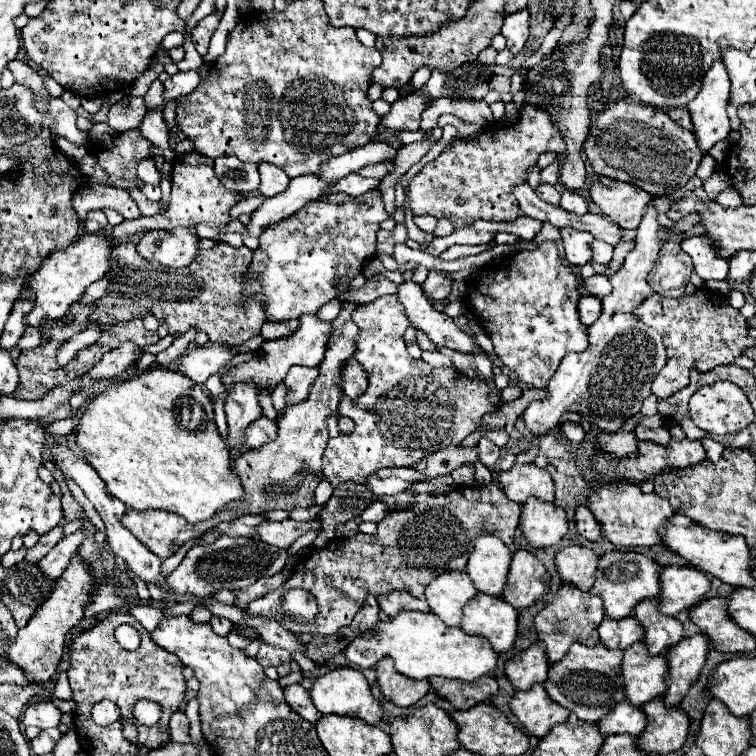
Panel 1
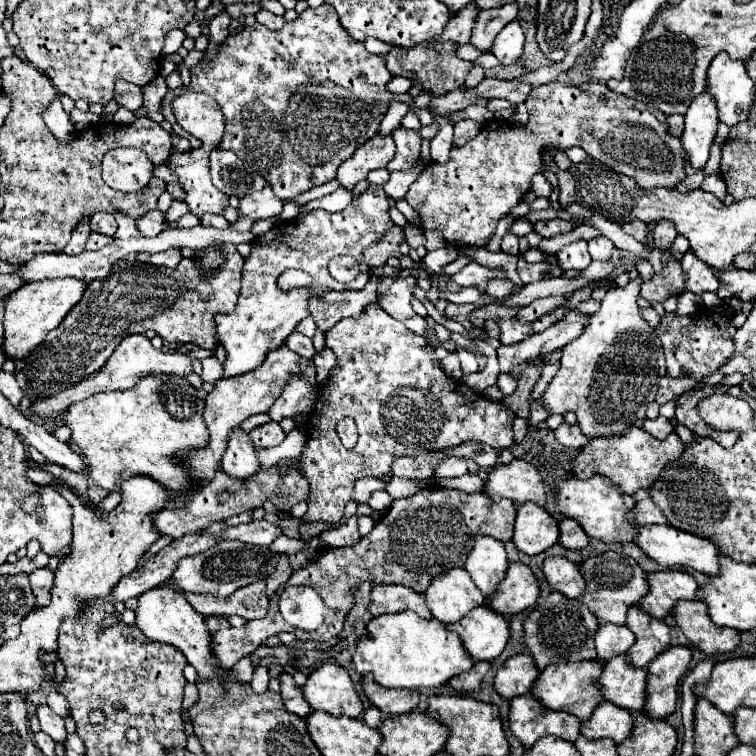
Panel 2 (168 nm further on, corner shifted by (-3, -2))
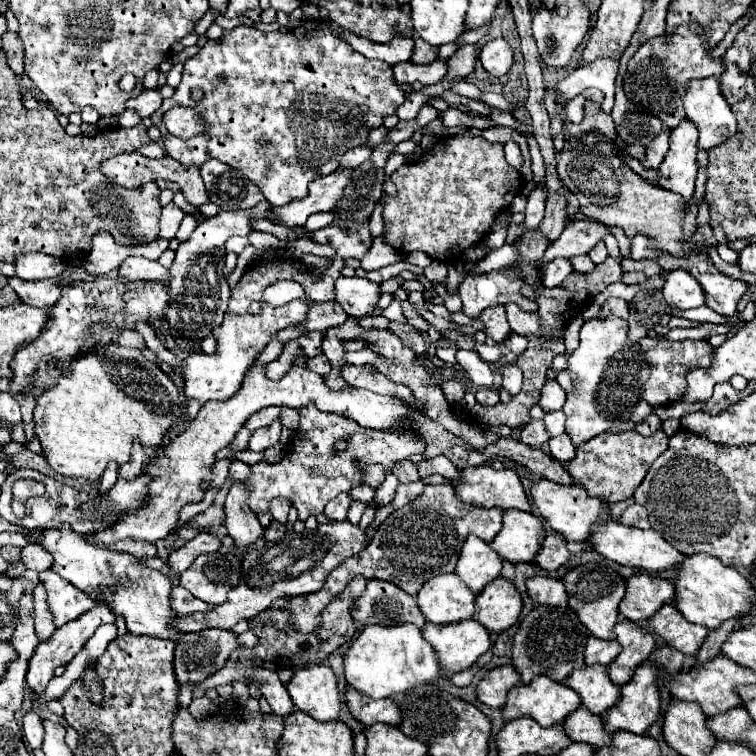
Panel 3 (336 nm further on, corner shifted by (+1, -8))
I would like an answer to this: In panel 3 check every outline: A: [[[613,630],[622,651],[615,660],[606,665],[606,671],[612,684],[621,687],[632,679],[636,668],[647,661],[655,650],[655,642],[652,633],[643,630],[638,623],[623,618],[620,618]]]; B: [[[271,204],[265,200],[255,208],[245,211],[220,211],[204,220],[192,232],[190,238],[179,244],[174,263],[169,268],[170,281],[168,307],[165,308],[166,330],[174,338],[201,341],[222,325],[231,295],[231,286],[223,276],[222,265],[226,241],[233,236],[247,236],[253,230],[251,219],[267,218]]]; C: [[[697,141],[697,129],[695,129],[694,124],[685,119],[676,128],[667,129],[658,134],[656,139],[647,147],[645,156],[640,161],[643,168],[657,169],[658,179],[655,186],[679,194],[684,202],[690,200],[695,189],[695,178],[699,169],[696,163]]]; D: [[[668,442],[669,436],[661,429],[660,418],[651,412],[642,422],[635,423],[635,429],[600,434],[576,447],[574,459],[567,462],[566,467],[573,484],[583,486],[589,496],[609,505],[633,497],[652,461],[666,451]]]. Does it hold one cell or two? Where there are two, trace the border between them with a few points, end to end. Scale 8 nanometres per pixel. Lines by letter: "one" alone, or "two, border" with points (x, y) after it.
A: one
B: one
C: two, border (669, 130), (669, 145), (657, 169)
D: two, border (635, 428), (641, 435), (649, 435), (660, 429)

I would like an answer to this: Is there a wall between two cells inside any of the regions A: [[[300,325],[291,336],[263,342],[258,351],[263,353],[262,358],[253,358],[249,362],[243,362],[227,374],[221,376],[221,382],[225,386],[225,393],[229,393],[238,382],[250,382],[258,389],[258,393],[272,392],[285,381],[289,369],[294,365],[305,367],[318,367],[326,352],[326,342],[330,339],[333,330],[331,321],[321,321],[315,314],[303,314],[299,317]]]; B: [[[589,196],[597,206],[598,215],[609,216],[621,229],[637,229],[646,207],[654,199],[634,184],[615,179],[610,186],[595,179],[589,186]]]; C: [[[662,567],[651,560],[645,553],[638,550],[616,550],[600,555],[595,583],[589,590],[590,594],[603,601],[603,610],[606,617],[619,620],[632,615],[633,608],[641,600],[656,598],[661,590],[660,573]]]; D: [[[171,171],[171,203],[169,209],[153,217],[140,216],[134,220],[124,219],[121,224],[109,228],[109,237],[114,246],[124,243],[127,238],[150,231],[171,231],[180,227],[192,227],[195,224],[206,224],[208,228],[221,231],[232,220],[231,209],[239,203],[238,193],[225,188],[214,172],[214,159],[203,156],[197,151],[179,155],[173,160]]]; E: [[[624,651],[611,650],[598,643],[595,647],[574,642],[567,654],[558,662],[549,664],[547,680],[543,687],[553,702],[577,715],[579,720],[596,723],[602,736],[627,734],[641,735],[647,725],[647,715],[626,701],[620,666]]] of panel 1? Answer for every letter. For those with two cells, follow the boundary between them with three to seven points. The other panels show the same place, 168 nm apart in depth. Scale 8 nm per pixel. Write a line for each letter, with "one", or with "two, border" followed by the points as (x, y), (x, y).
A: one
B: one
C: one
D: one
E: two, border (625, 701), (620, 701), (596, 723)

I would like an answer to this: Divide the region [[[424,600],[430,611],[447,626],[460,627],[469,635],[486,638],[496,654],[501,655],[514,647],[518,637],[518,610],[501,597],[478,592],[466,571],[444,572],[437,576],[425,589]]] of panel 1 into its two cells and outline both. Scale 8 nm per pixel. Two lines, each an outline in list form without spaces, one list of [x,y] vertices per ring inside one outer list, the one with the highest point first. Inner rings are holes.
[[[466,571],[444,572],[425,589],[424,600],[447,626],[460,627],[463,608],[478,593]]]
[[[478,592],[462,611],[460,628],[464,632],[486,638],[498,655],[514,647],[518,637],[518,610],[503,598]]]

